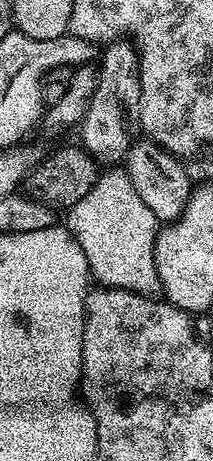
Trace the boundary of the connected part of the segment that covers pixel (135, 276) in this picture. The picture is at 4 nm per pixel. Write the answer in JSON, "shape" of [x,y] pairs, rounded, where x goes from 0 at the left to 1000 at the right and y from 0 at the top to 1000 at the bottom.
{"shape":[[[563,364],[512,369],[512,377],[474,375],[441,408],[329,449],[310,490],[404,555],[427,601],[455,603],[474,623],[695,642],[742,620],[714,555],[742,484],[704,451],[667,443],[667,425],[629,416],[596,375]]]}

